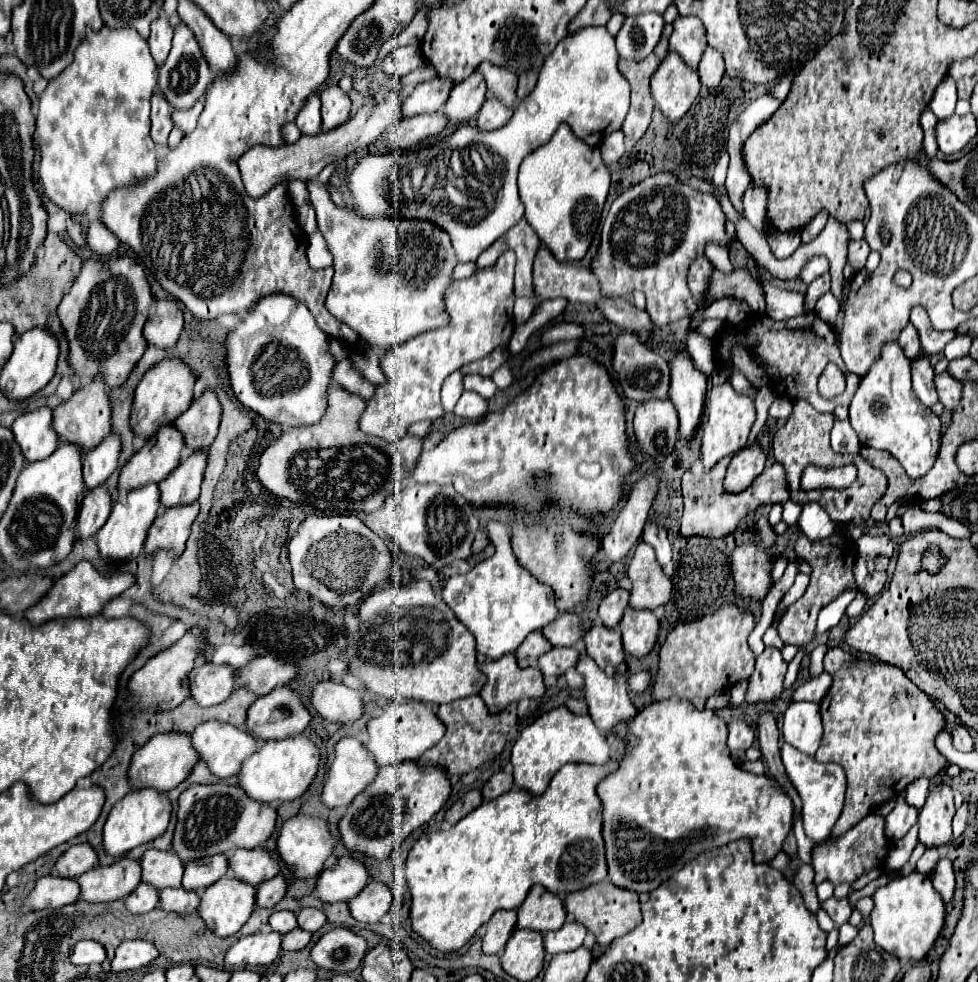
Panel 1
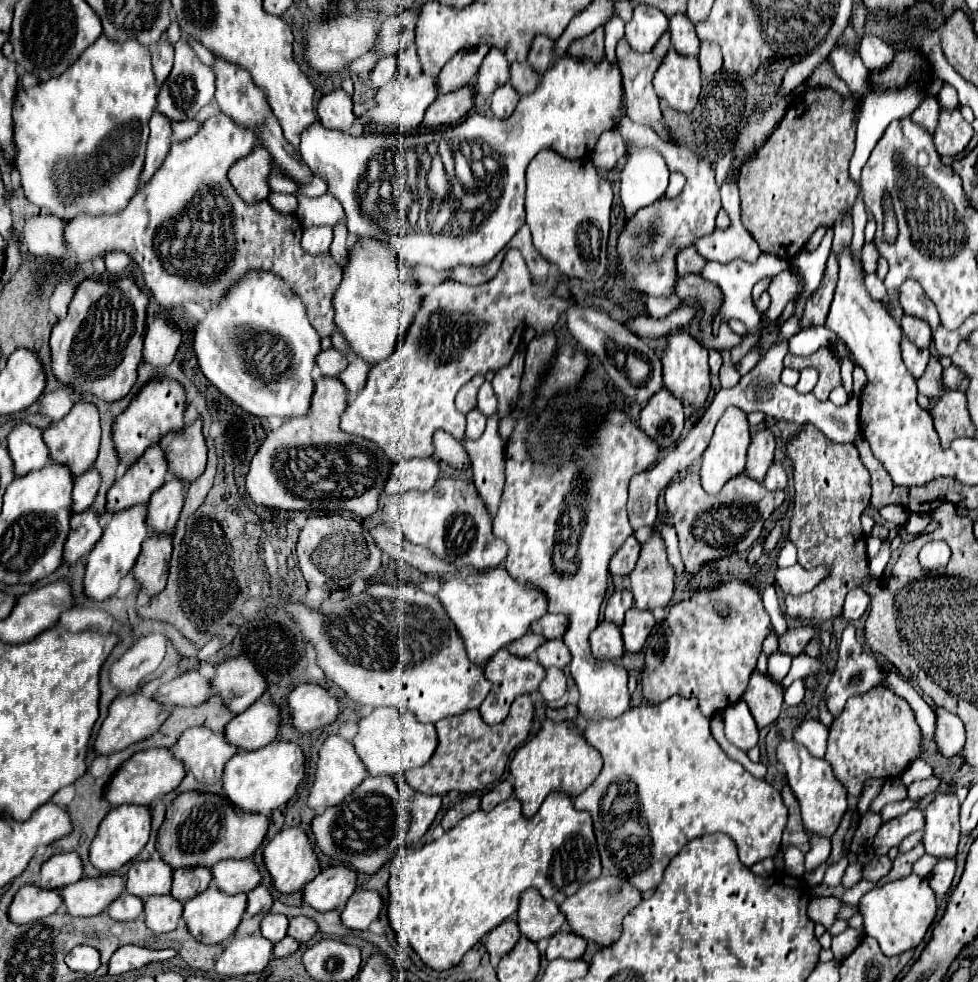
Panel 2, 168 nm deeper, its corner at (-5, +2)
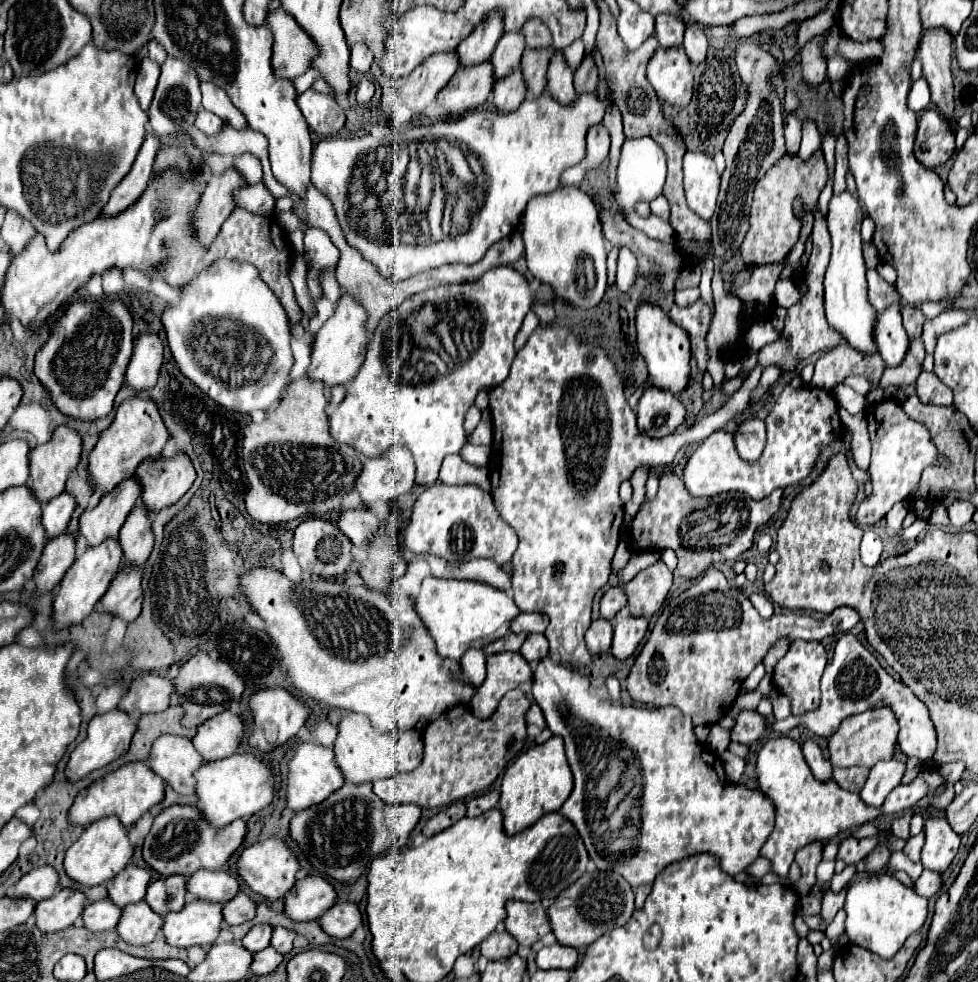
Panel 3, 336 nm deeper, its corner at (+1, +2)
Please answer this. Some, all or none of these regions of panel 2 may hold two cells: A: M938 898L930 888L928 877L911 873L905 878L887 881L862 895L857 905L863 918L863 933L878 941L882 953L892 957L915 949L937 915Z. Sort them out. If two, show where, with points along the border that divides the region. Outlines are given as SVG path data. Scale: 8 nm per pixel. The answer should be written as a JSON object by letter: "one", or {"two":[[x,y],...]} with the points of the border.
{"A":"one"}

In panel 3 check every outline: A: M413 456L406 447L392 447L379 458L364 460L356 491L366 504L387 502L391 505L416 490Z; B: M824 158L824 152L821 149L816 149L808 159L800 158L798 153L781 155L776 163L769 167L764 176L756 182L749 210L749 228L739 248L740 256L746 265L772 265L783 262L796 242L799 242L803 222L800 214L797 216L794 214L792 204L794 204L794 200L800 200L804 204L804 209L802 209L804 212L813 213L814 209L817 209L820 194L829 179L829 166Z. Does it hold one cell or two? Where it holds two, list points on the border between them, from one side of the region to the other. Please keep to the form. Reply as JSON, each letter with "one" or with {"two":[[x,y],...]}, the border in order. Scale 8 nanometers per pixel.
{"A":"one","B":"one"}

